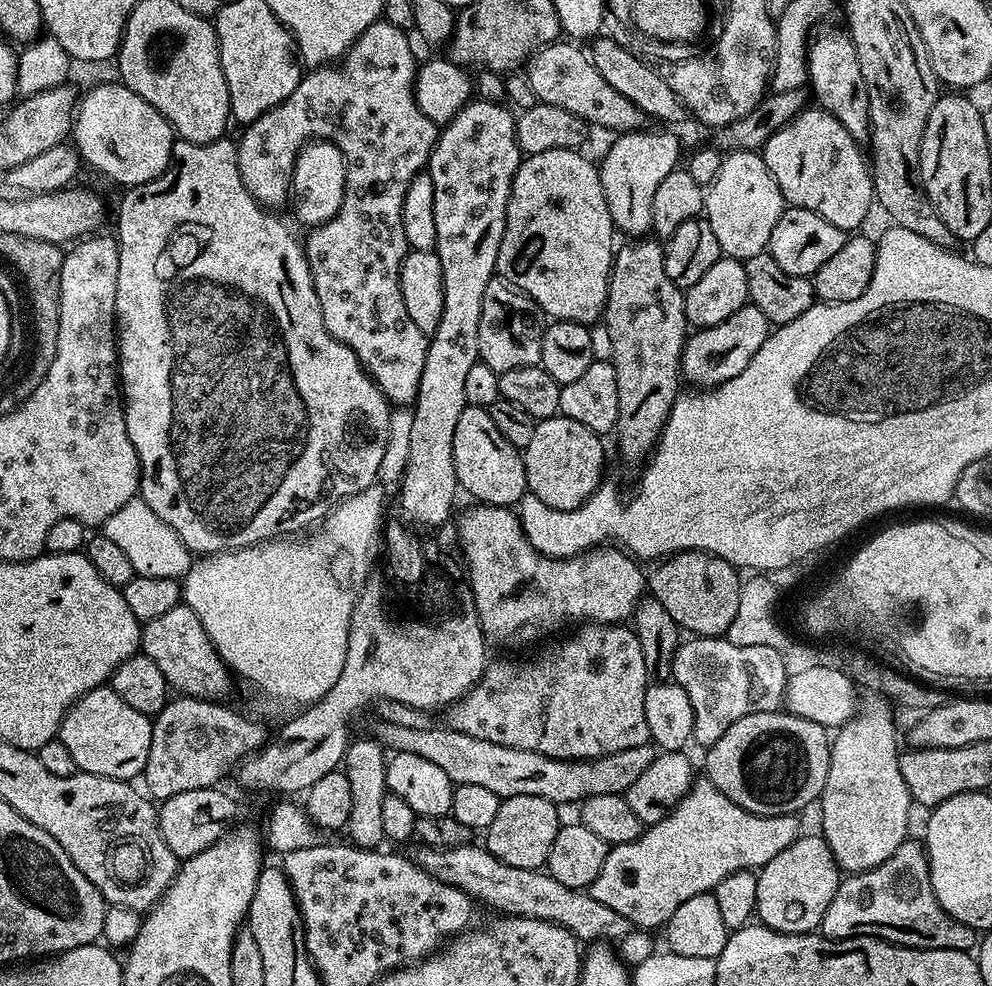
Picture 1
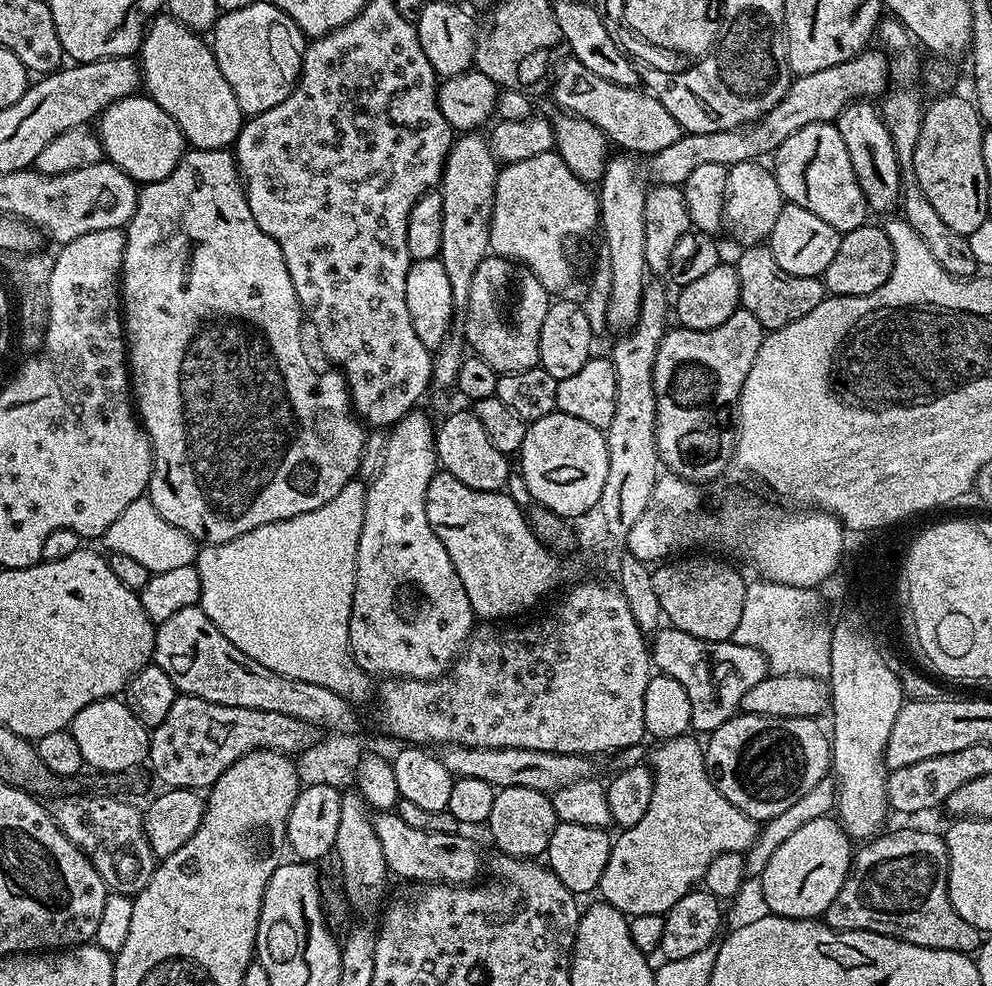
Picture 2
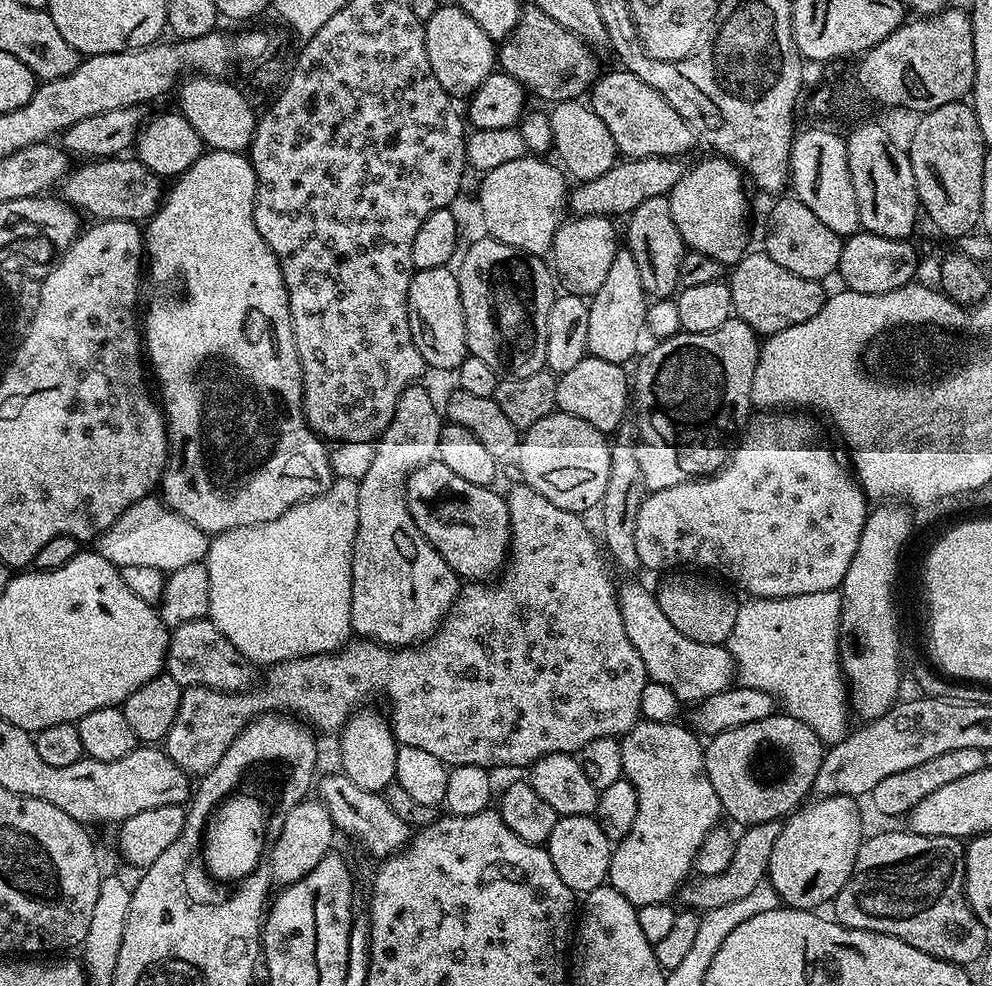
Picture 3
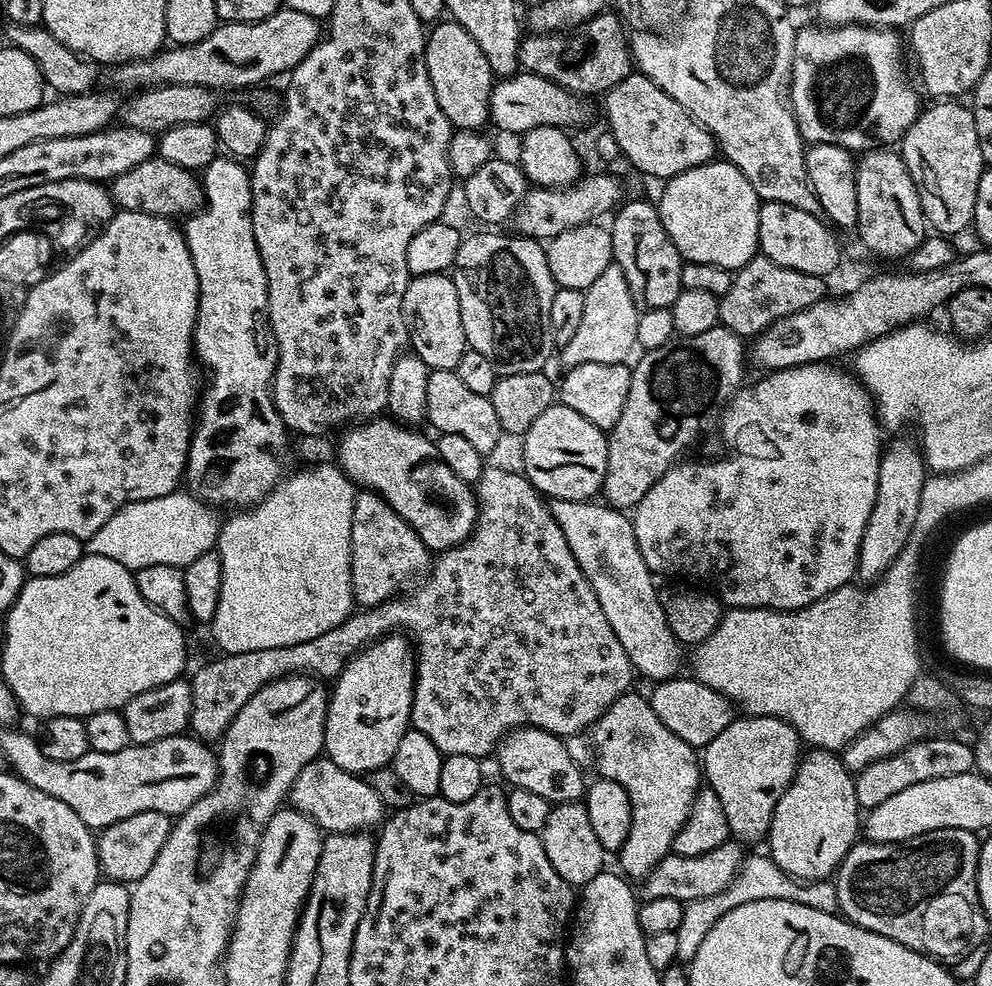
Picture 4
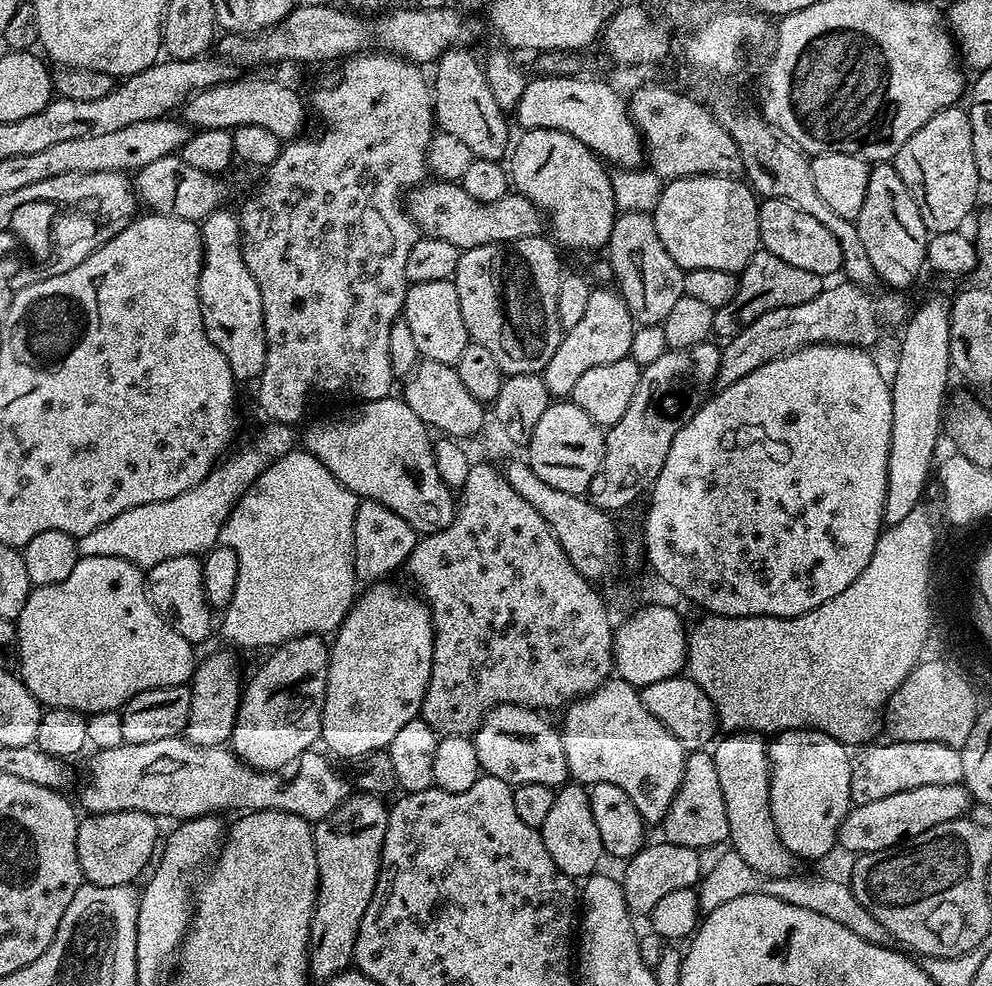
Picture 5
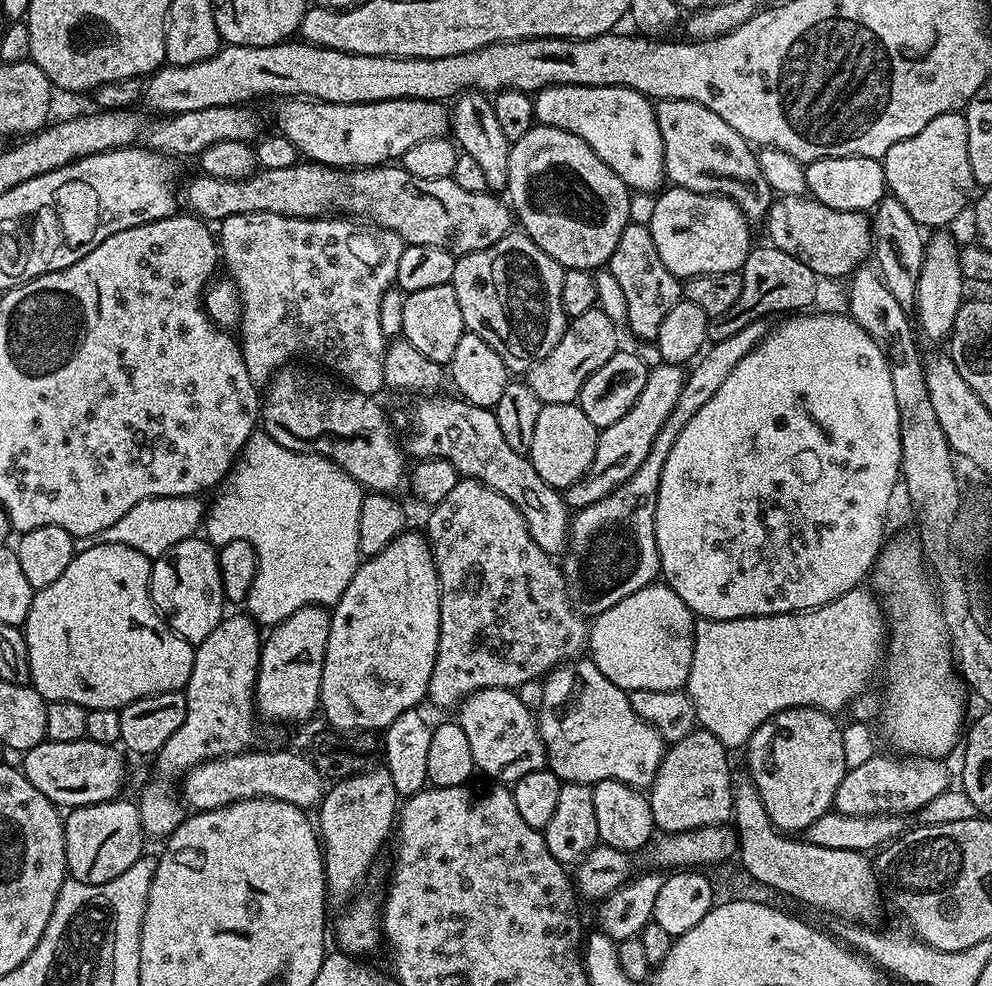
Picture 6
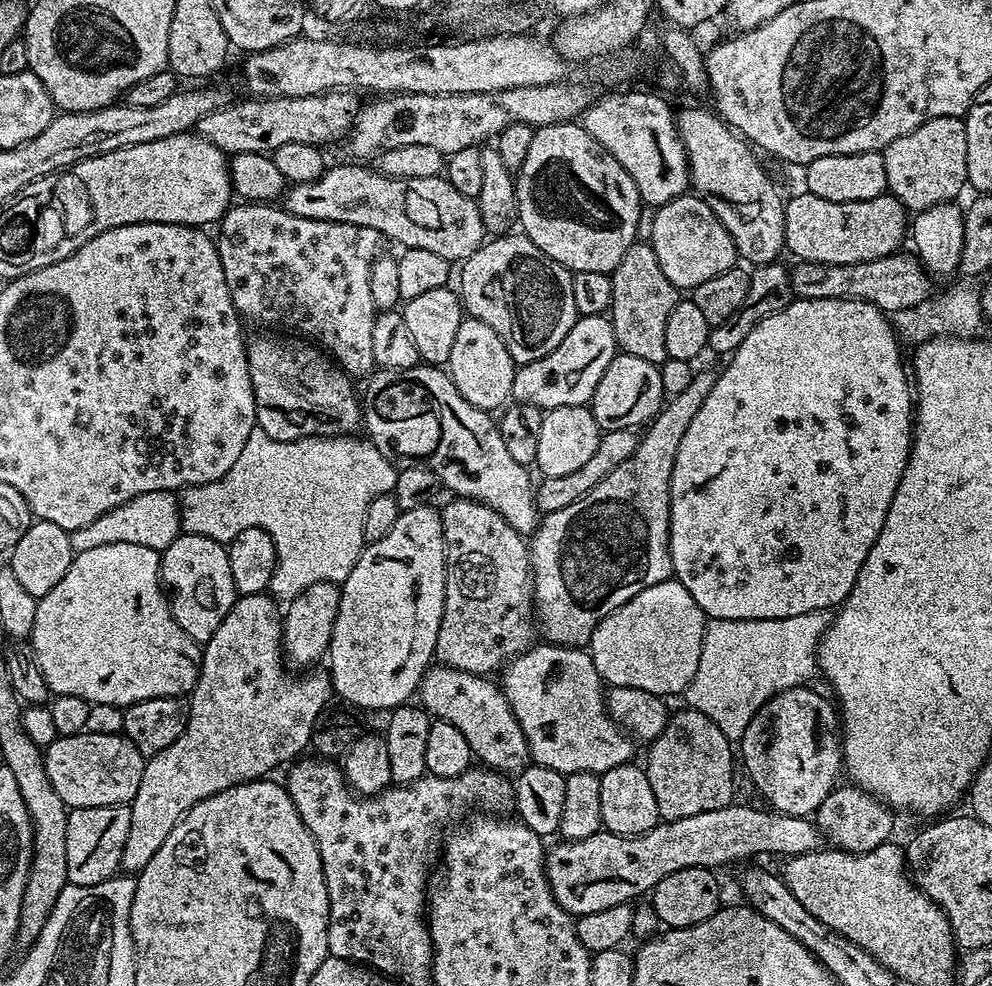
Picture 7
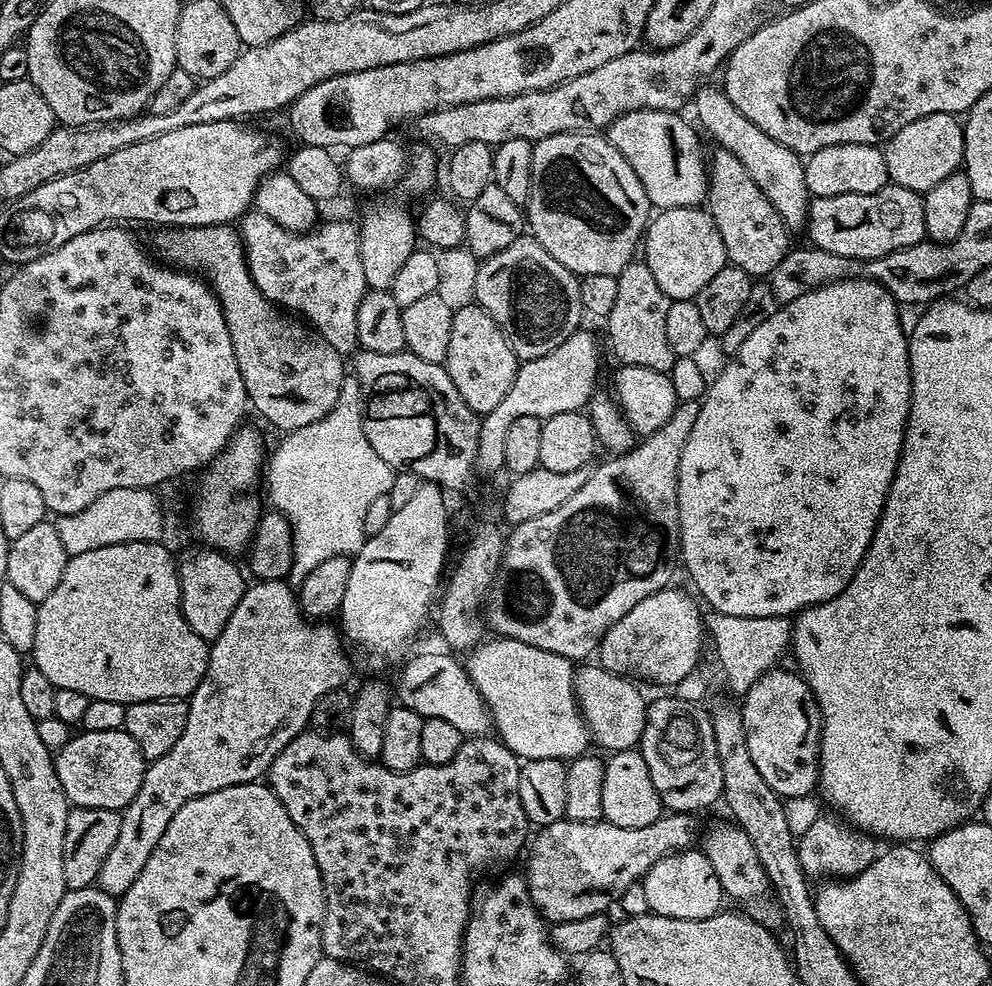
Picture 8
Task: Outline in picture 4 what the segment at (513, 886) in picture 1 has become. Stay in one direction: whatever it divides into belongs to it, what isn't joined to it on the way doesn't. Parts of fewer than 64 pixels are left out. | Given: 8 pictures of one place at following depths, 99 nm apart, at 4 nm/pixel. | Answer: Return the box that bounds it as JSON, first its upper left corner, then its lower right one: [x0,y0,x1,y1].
[286,758,386,834]

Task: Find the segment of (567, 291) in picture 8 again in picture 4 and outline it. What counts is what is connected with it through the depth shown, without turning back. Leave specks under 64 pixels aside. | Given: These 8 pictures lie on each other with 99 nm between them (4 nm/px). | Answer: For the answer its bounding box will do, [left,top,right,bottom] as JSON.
[450,230,558,375]

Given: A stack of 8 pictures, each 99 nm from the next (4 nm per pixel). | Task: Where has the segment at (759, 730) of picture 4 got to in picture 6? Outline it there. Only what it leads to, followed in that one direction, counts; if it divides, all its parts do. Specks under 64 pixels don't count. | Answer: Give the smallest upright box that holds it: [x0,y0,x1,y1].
[732,783,882,922]

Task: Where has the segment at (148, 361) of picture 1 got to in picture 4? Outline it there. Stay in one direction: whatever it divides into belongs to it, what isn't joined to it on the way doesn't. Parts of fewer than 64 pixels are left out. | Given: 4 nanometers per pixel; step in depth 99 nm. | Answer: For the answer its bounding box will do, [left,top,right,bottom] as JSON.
[182,158,290,510]

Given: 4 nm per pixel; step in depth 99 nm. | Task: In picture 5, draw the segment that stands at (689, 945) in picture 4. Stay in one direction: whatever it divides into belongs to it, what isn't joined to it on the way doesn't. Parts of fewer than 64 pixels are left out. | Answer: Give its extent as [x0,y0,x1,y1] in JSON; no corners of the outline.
[698,850,889,944]

